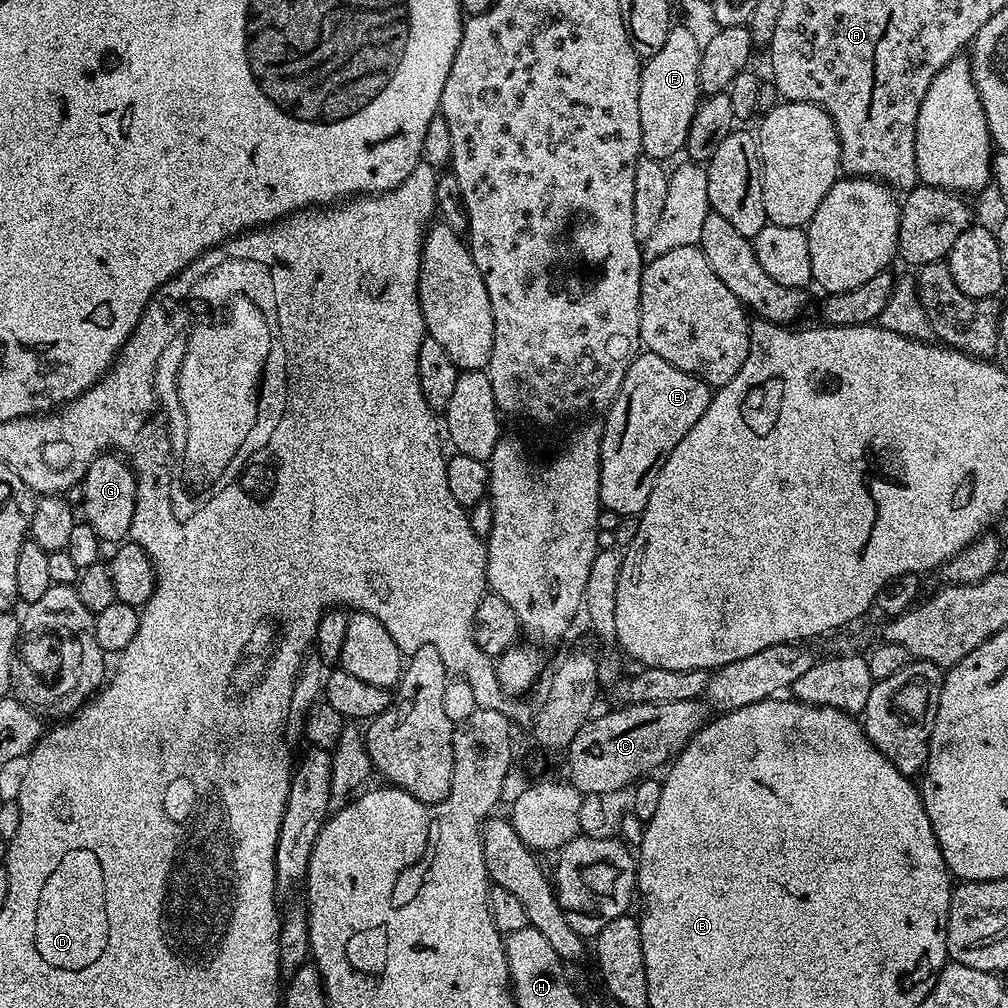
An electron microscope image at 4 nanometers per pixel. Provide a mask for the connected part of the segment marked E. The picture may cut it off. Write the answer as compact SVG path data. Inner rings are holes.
M644 350L634 358L634 362L626 370L622 378L622 386L614 398L602 420L600 438L600 503L616 515L616 518L639 516L650 498L650 490L654 490L654 482L658 478L658 470L670 458L670 450L682 442L682 438L702 418L702 414L710 406L713 389L705 380L699 380L693 372L678 370L666 358Z

